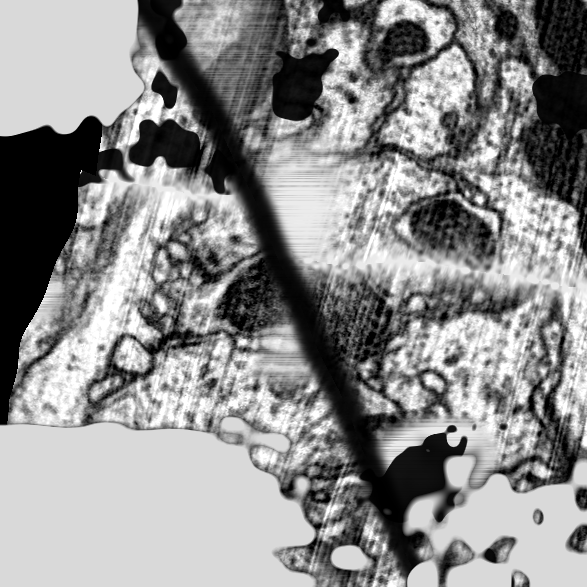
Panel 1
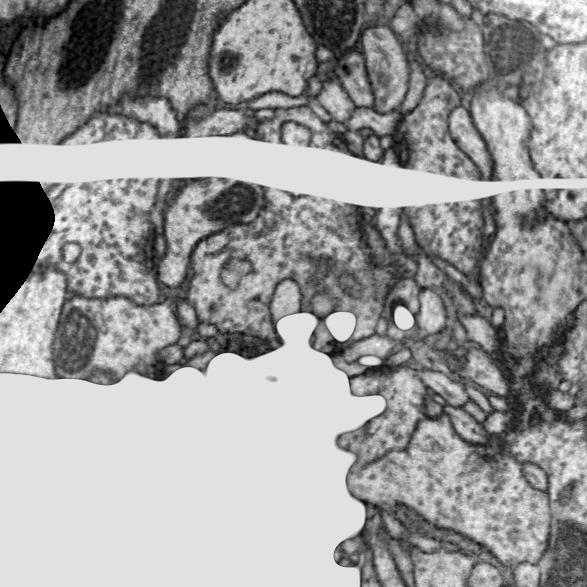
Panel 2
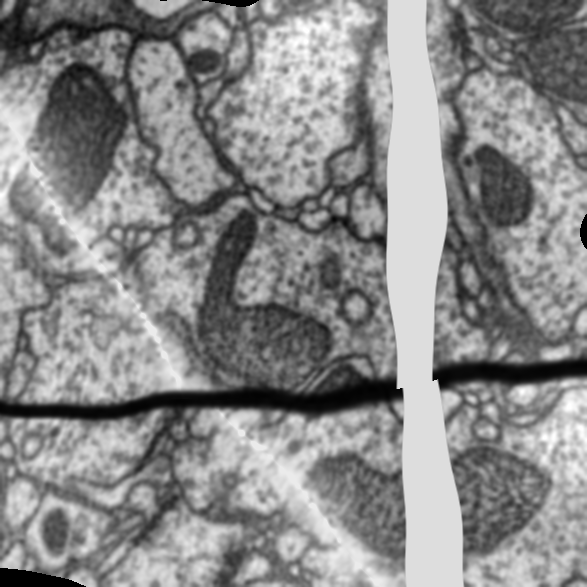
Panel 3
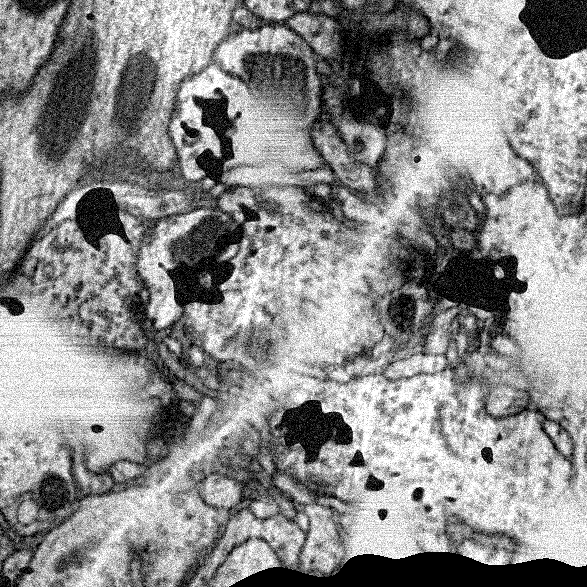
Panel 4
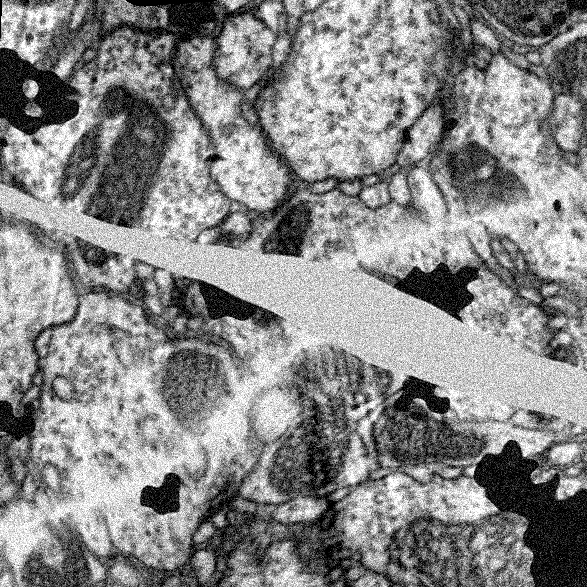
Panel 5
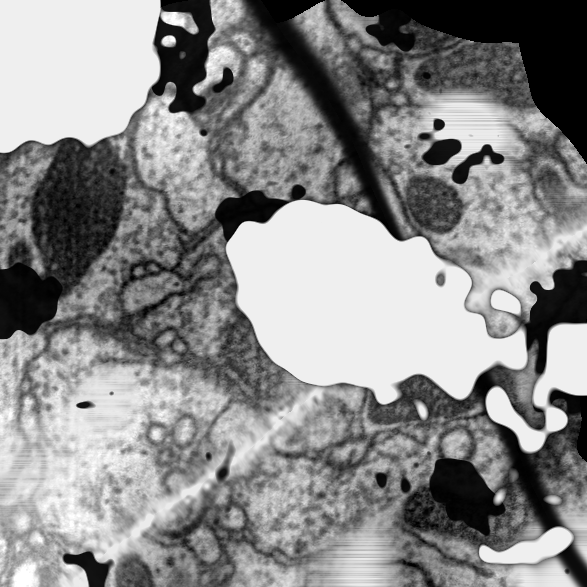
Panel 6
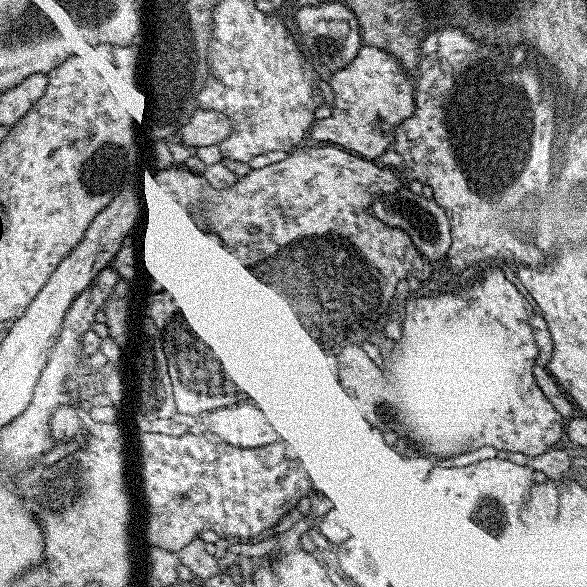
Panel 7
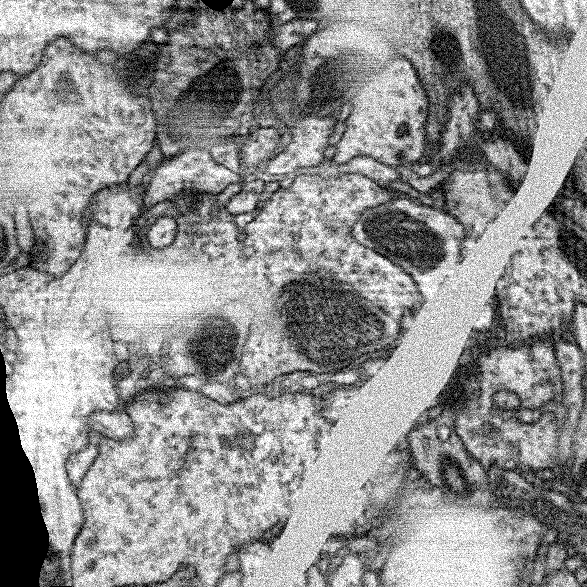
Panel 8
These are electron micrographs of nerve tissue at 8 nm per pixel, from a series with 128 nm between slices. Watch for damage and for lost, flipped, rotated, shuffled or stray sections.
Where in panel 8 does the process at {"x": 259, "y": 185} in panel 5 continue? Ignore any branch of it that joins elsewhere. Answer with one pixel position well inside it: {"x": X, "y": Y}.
{"x": 388, "y": 118}

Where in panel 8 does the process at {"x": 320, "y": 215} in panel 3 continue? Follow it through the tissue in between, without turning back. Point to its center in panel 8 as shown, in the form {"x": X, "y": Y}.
{"x": 245, "y": 202}

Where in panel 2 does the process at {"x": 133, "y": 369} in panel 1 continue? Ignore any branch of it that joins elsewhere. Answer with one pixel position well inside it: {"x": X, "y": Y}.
{"x": 471, "y": 432}

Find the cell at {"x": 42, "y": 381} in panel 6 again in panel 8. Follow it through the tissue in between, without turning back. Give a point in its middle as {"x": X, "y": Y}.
{"x": 494, "y": 436}

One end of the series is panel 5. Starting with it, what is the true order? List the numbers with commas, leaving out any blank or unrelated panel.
5, 3, 6, 7, 1, 8, 4, 2

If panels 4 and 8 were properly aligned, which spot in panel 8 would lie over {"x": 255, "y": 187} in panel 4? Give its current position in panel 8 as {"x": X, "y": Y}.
{"x": 343, "y": 182}

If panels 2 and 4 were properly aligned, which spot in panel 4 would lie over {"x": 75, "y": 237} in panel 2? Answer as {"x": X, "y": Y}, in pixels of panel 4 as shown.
{"x": 61, "y": 303}

